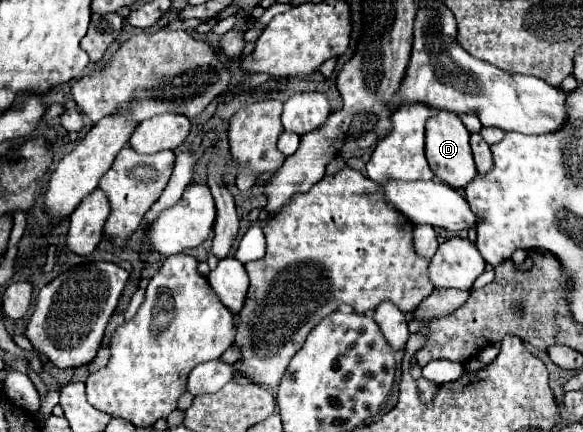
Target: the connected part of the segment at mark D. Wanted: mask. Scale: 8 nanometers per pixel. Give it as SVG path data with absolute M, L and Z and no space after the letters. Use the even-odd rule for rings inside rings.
M439 109L435 115L429 117L429 121L425 125L425 155L427 155L431 171L441 181L445 181L447 185L451 185L455 189L463 189L477 175L471 147L469 147L469 131L463 125L463 121L459 119L459 115L455 115L455 113Z

